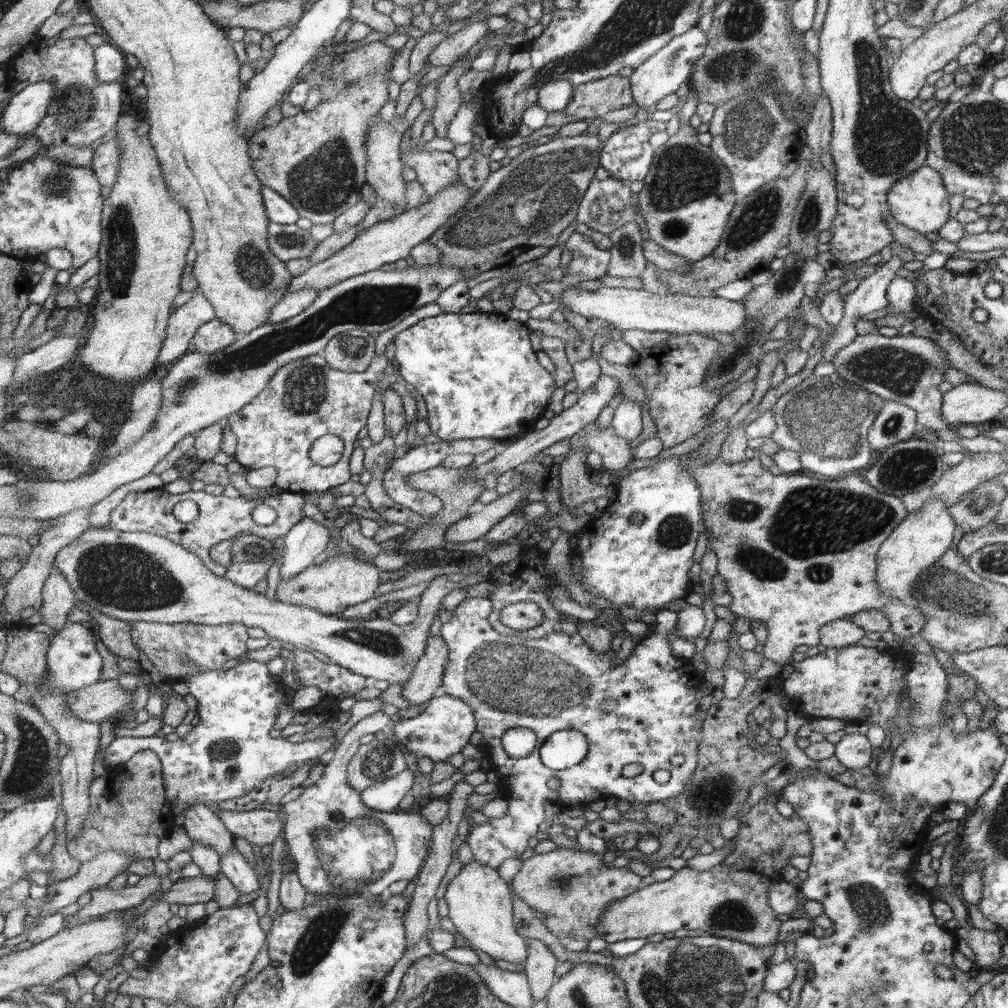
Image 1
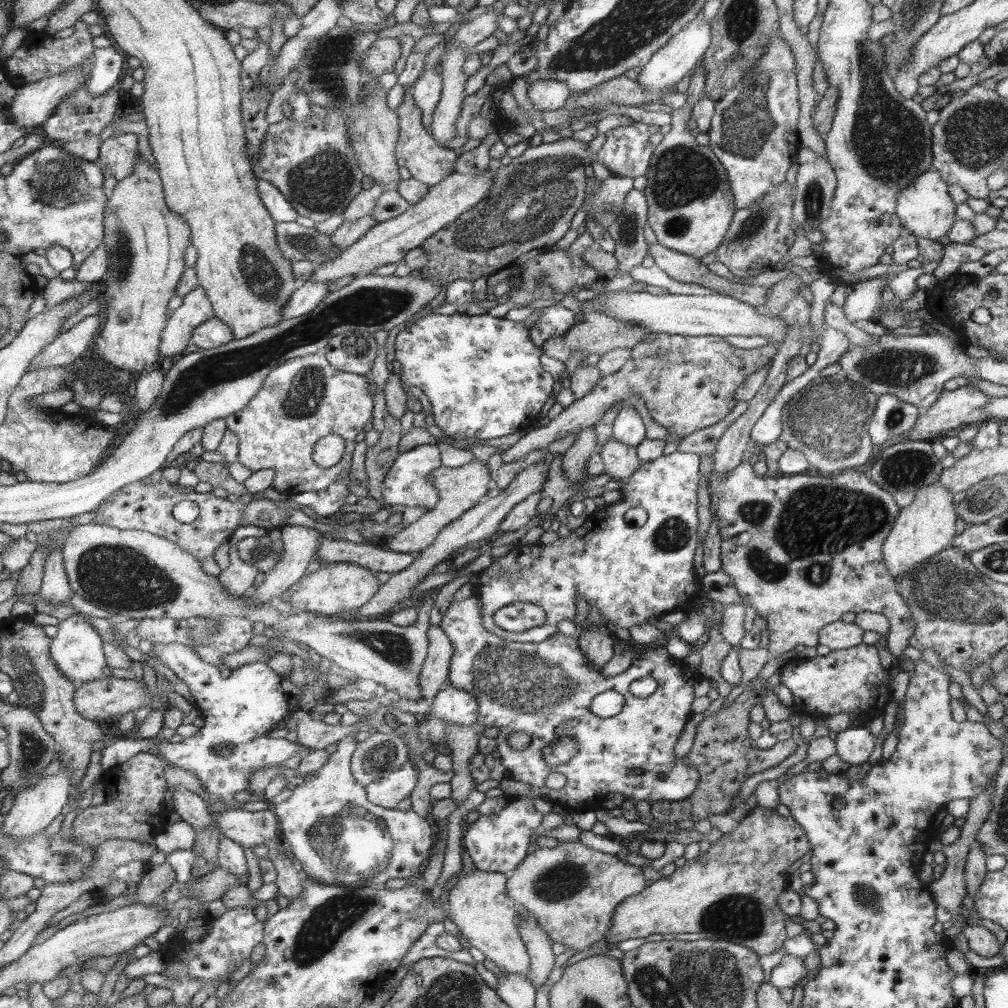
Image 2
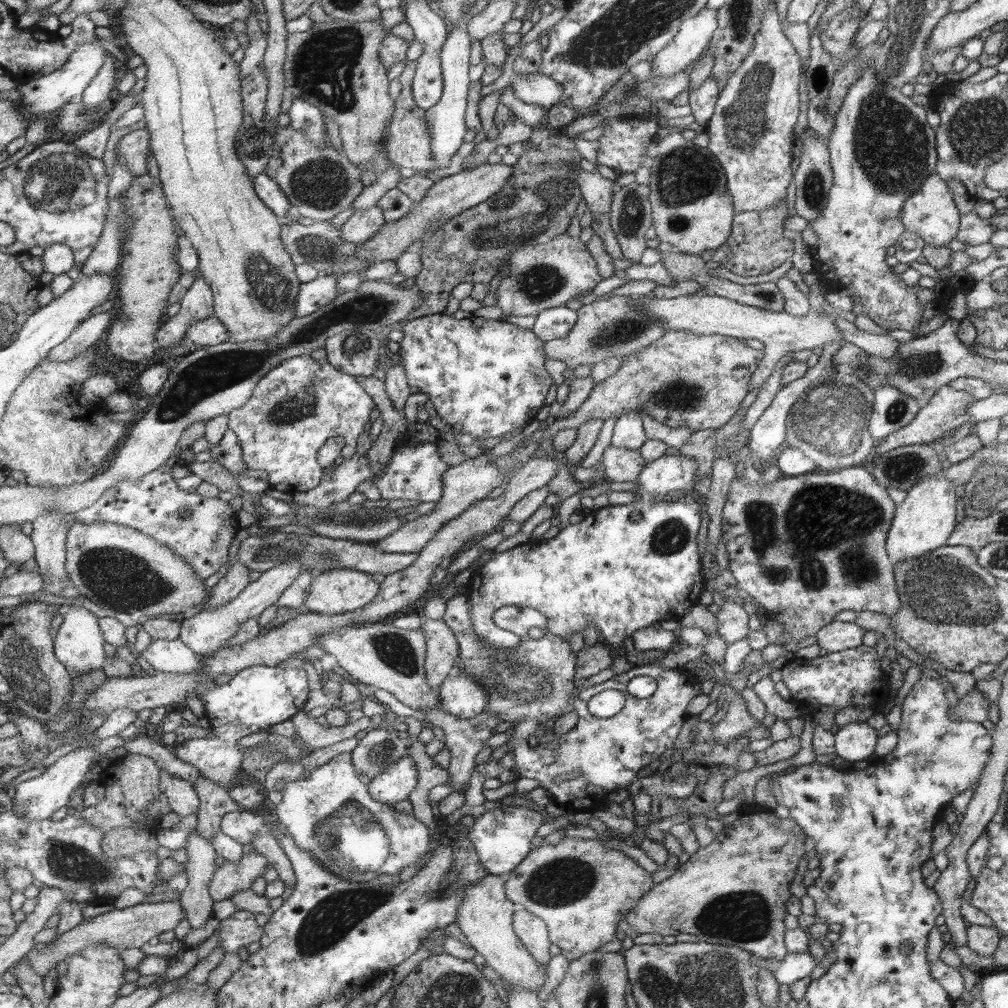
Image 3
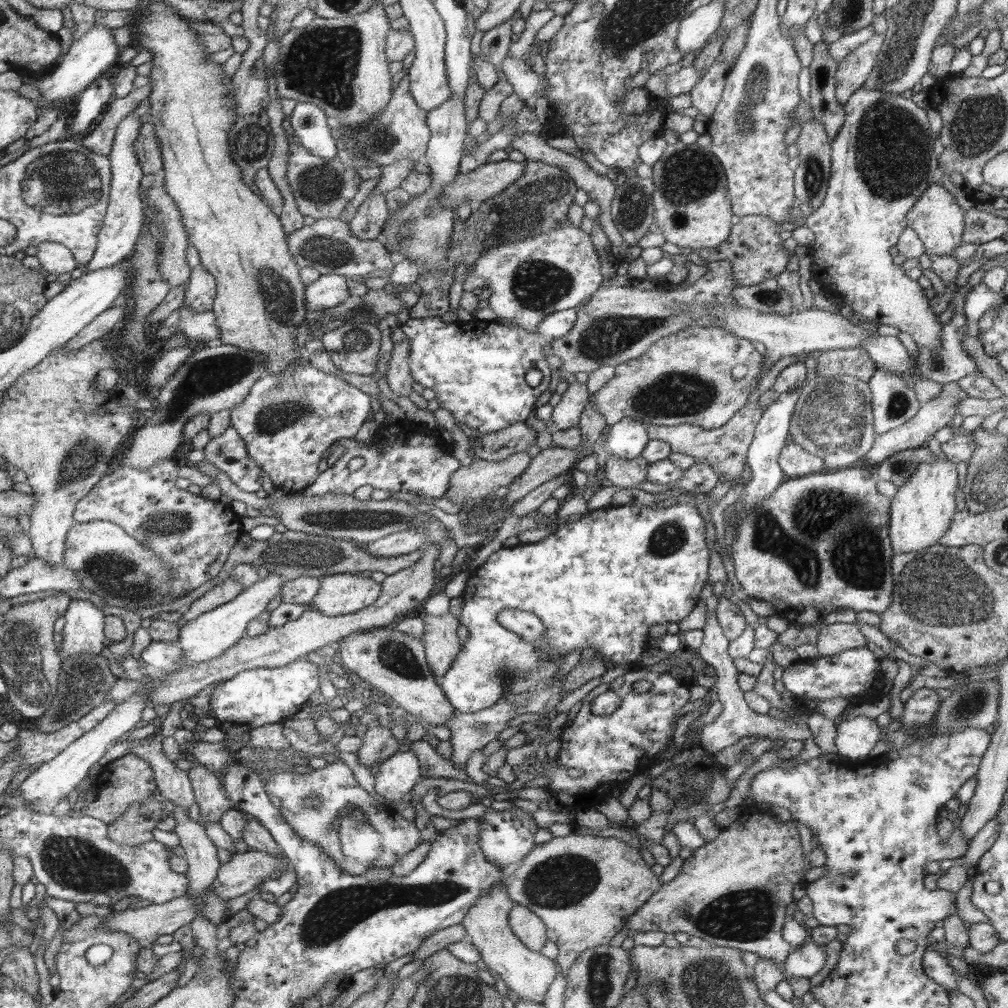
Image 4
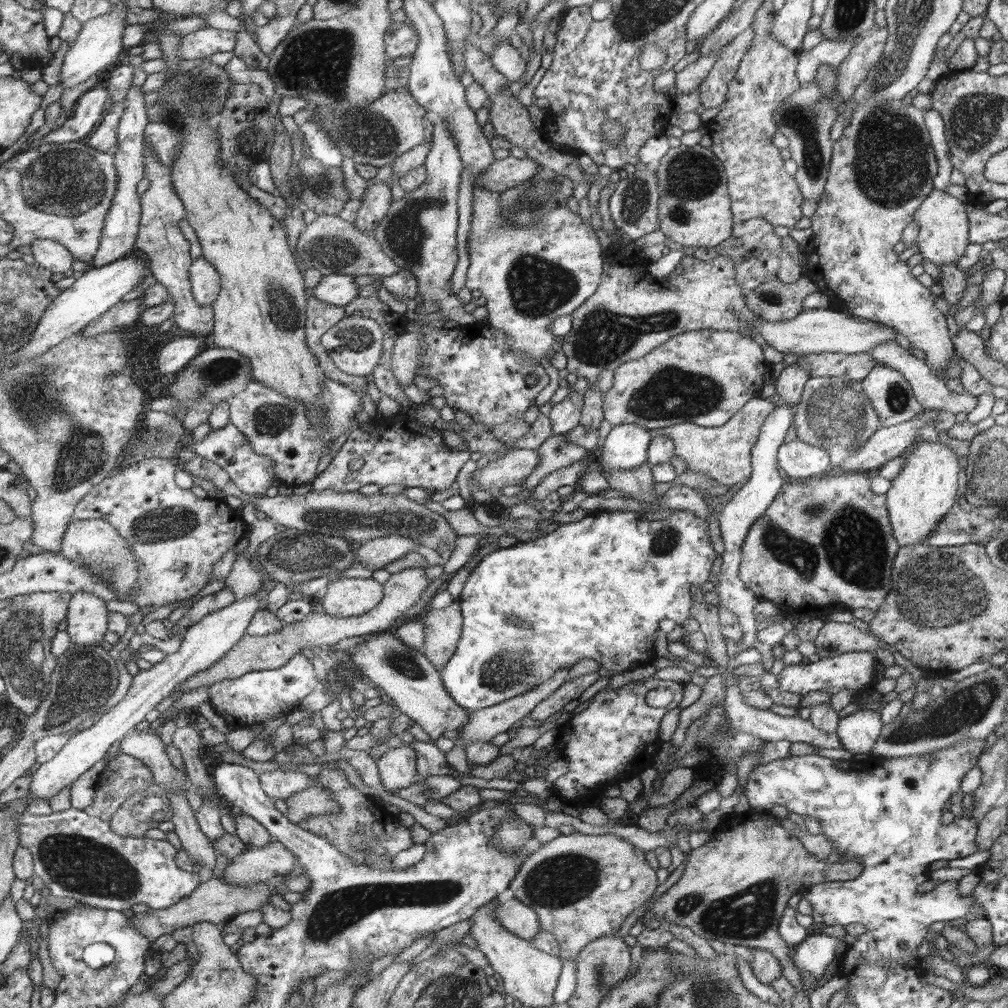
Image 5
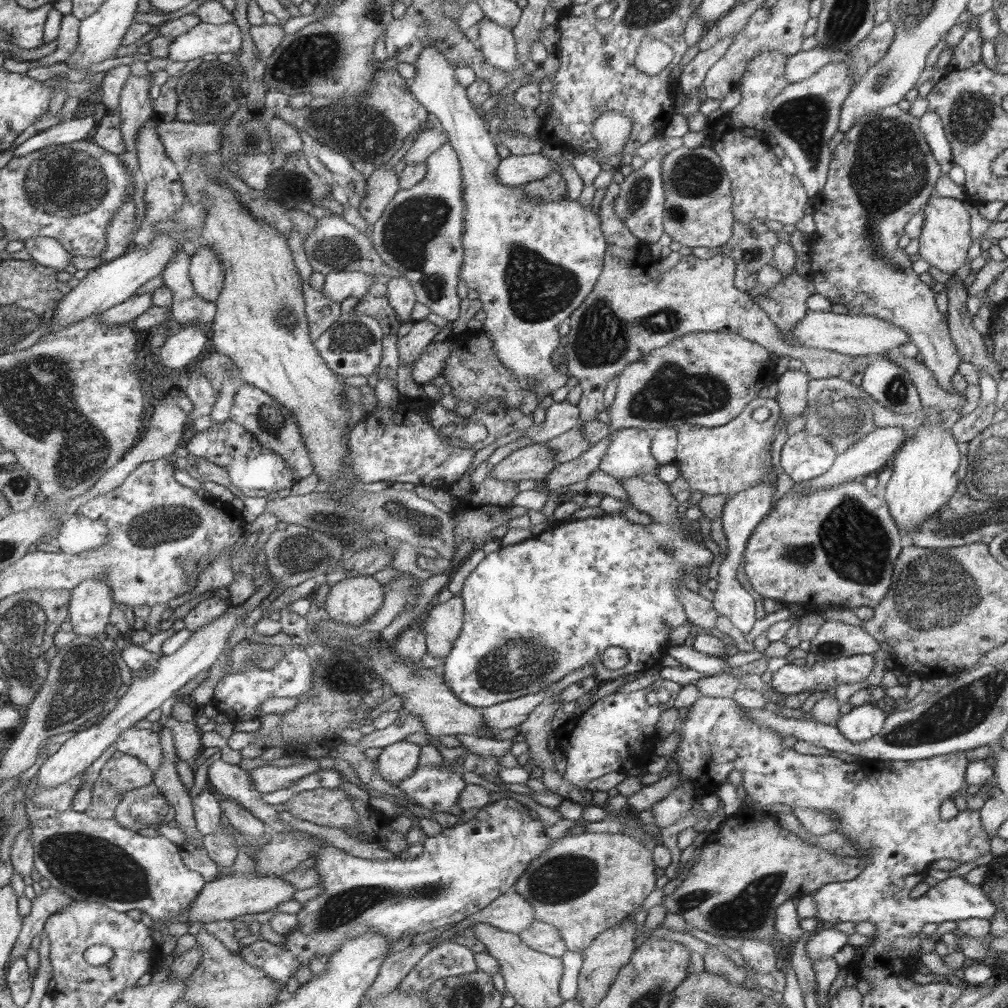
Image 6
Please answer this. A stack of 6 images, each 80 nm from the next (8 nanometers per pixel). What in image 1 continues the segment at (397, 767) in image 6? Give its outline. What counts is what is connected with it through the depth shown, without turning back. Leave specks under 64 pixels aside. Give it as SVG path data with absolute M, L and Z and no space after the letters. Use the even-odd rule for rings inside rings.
M406 769L383 782L372 784L360 793L360 797L366 807L384 813L392 813L397 811L400 802L411 794L415 780L414 770Z

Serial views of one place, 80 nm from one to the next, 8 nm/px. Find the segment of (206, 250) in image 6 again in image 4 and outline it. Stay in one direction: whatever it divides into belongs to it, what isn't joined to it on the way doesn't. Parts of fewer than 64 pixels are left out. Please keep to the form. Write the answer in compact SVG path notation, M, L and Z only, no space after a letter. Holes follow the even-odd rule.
M201 264L191 269L191 278L186 284L186 297L183 304L192 311L204 313L214 309L215 297L218 290L214 274Z

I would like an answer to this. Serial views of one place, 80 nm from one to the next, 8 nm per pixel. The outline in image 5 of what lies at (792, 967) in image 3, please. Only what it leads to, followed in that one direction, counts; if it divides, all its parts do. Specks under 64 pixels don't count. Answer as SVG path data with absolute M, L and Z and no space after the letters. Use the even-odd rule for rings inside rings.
M813 930L806 940L795 946L795 966L800 971L811 972L817 979L822 979L827 967L834 963L836 946L840 942L836 938Z

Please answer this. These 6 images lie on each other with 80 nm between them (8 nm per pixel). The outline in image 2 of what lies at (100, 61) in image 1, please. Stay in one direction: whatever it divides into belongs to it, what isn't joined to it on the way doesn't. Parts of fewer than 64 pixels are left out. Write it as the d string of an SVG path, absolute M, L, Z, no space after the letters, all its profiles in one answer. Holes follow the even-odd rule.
M96 47L92 61L86 86L93 97L107 93L109 88L119 86L124 56L121 56L114 47Z

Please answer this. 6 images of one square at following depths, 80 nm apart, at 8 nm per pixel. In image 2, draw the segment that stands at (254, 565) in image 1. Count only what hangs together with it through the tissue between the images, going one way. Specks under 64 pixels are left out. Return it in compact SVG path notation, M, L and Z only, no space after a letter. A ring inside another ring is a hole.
M236 545L230 549L229 555L230 565L217 577L230 594L244 596L254 587L259 570L240 558Z

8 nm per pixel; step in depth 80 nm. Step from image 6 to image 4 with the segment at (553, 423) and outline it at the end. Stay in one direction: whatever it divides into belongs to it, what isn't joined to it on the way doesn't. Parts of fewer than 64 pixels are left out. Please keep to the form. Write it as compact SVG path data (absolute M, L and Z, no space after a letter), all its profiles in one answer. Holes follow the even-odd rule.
M574 382L561 396L560 402L553 406L554 410L551 419L555 422L554 429L566 430L577 426L582 411L589 404L591 393L588 392L586 384Z

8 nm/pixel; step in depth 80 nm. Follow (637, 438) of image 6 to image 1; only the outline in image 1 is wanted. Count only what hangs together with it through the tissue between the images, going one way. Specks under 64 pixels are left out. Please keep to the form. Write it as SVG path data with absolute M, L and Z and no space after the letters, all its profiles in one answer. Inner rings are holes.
M625 399L616 407L611 426L616 435L628 442L642 434L642 408L641 404L634 399Z

